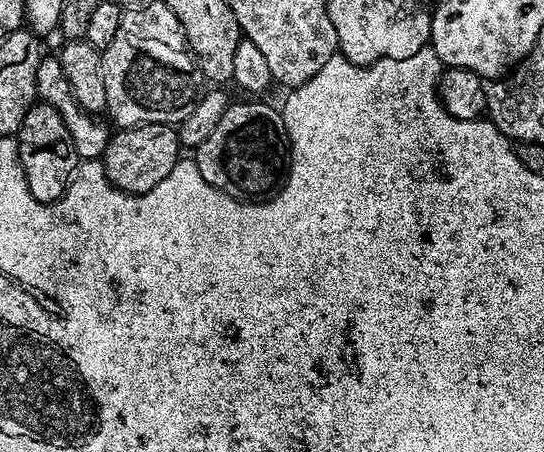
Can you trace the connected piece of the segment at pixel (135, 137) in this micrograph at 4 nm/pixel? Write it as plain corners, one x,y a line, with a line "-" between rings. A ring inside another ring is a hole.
134,125
130,129
118,129
111,136
106,145
104,164
106,166
106,178
118,189
126,193
147,193
160,183
172,171
172,167
180,160
180,146
178,143
178,130
173,125

